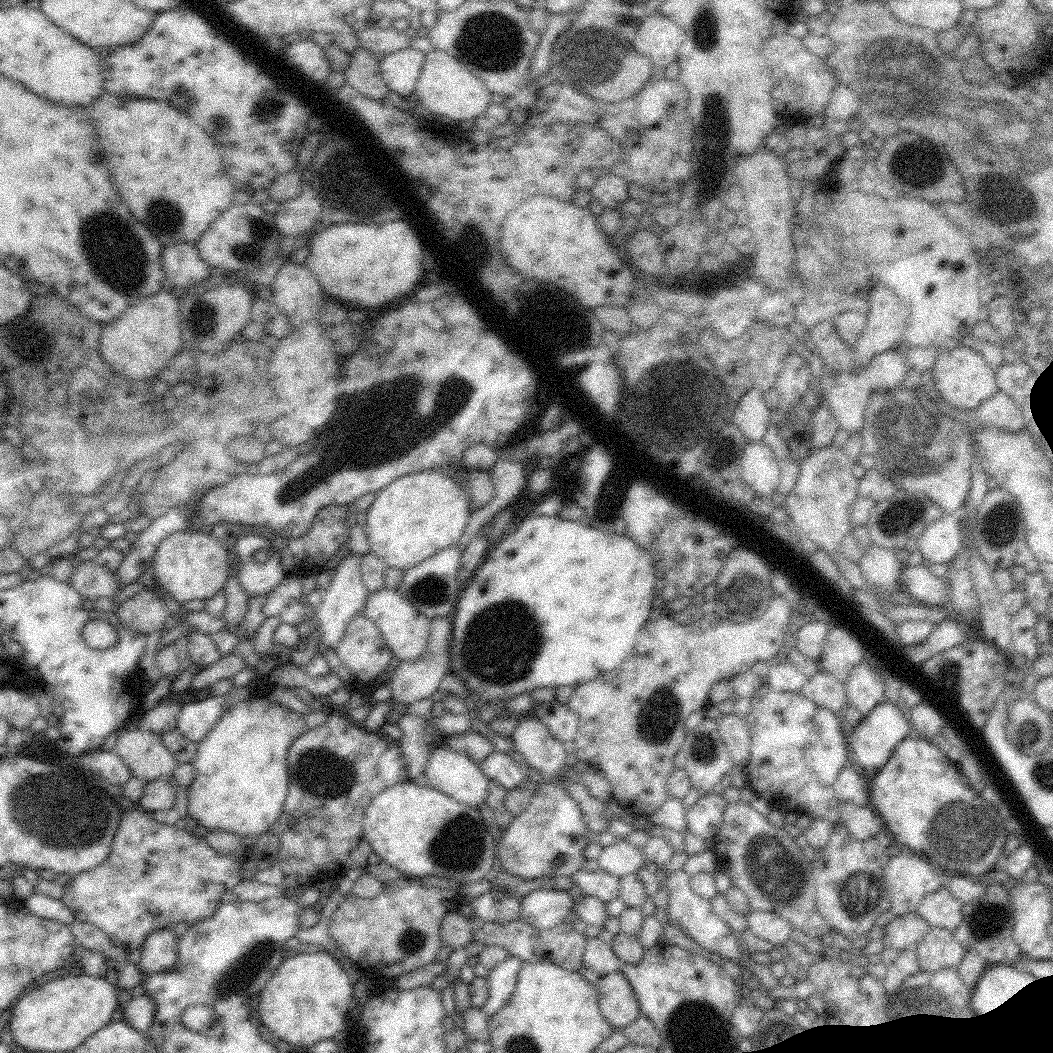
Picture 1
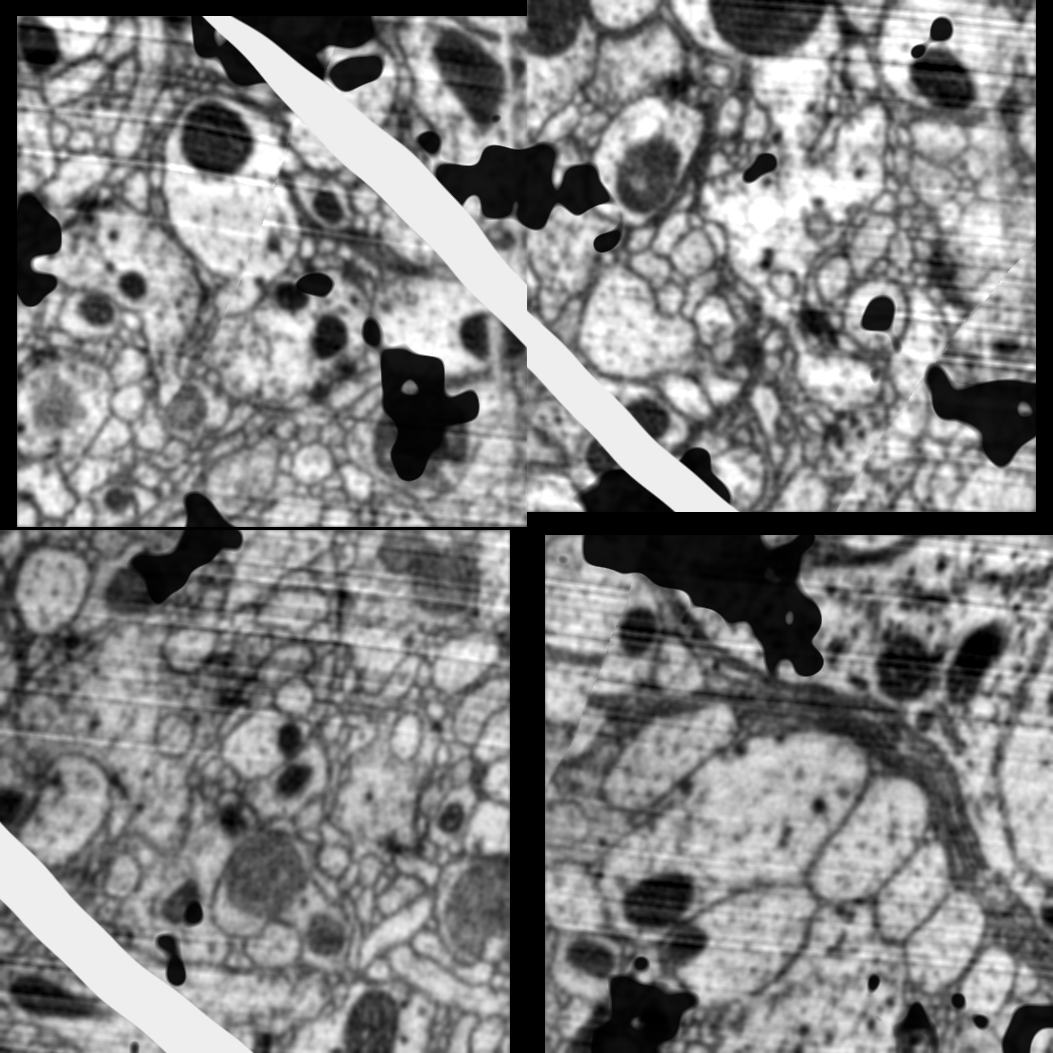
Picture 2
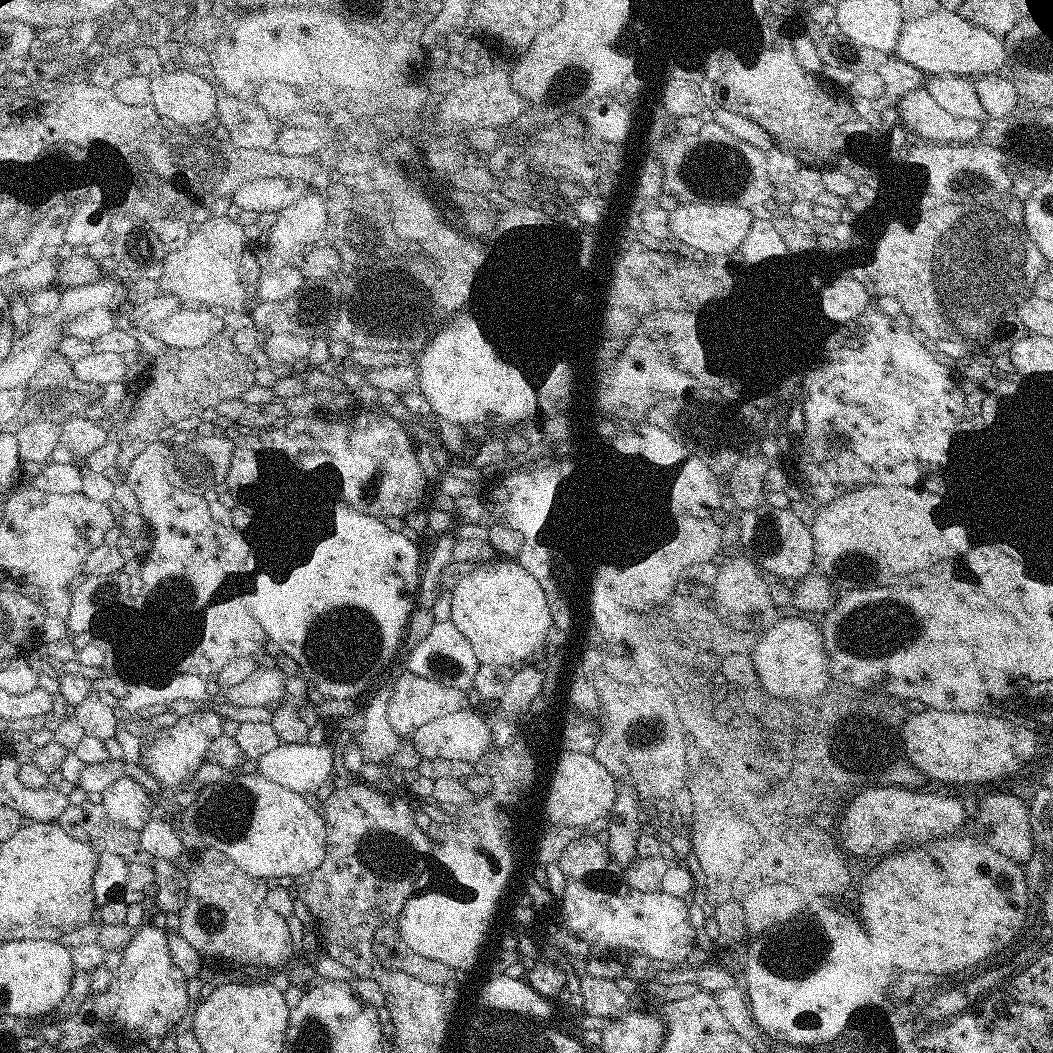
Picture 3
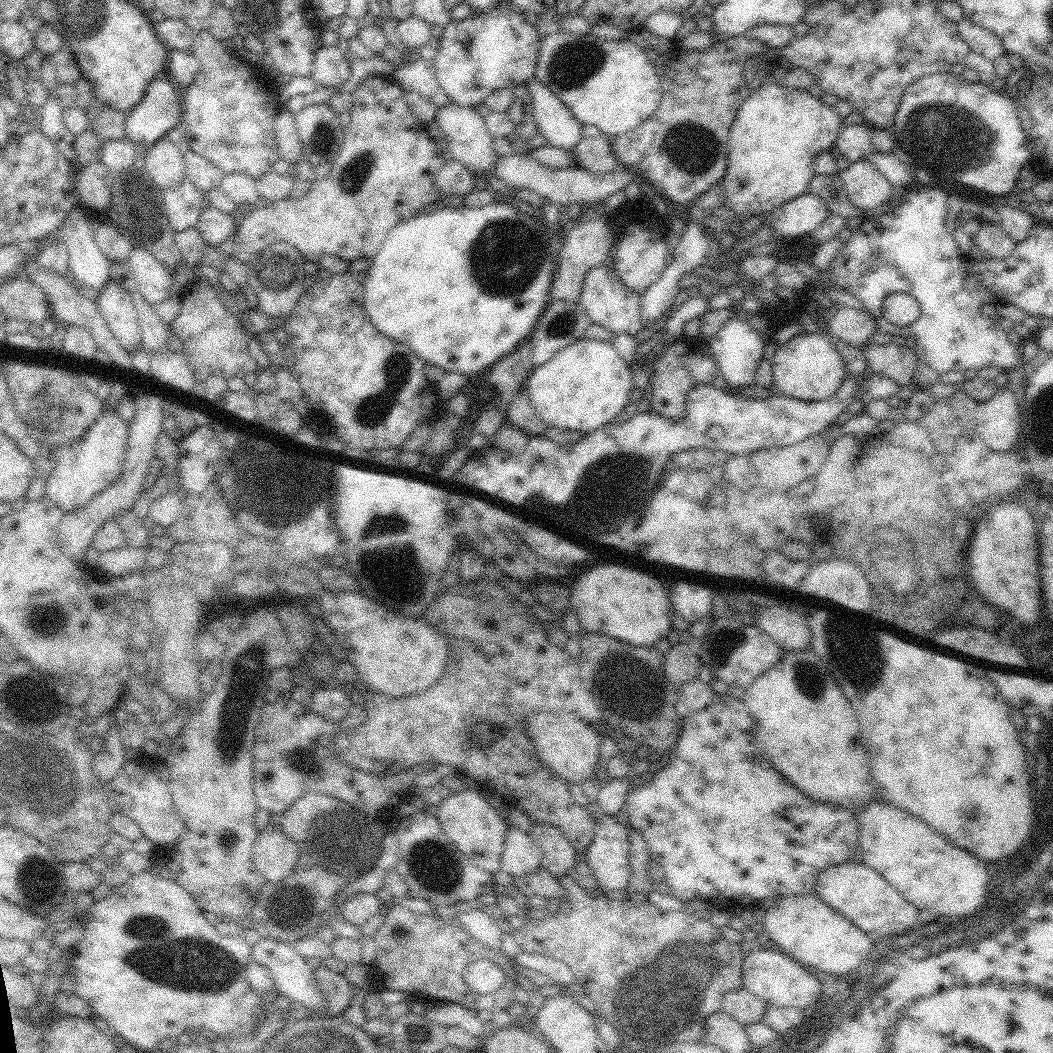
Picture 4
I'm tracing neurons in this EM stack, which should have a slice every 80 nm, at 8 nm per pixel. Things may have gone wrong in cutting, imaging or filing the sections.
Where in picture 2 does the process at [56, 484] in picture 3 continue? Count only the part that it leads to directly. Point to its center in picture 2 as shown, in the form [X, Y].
[113, 434]

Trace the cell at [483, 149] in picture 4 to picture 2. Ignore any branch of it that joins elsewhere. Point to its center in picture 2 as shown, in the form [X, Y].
[79, 173]

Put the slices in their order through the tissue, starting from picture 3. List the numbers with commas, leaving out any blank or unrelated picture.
3, 1, 4, 2

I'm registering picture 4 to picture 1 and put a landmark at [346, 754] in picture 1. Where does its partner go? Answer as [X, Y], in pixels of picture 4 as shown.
[667, 167]

